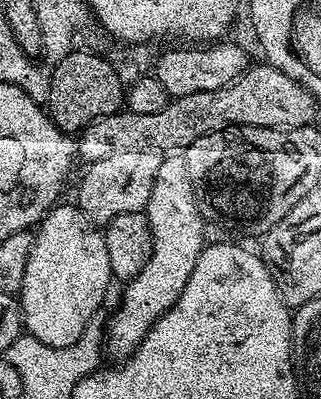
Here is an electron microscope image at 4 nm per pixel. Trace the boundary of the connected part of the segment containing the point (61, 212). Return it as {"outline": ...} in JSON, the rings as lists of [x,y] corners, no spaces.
{"outline":[[[75,203],[56,205],[39,222],[31,238],[29,263],[25,263],[25,279],[17,294],[19,310],[23,312],[23,327],[30,336],[49,347],[69,347],[81,339],[85,327],[100,312],[99,308],[107,297],[107,288],[113,282],[109,247],[105,247],[103,234],[104,230],[94,225]]]}

